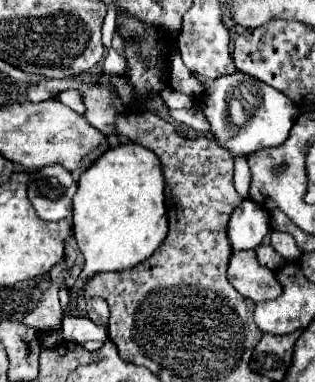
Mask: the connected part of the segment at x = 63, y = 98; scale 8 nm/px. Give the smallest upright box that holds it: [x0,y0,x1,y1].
[56,90,84,114]

